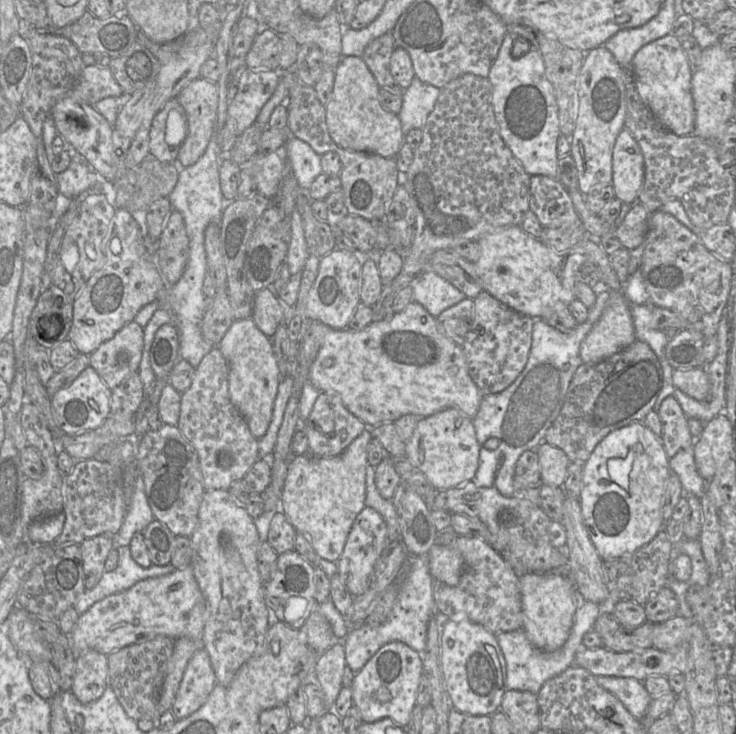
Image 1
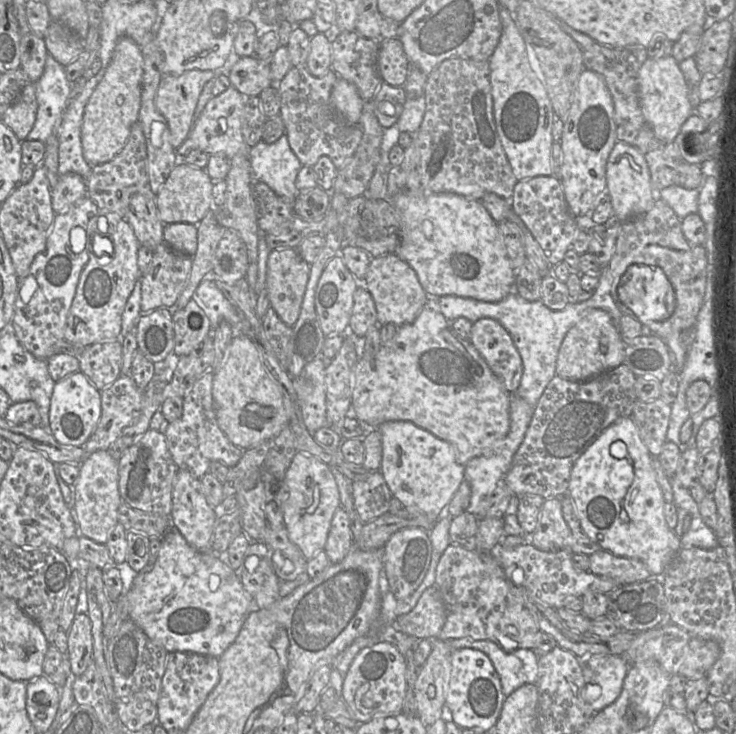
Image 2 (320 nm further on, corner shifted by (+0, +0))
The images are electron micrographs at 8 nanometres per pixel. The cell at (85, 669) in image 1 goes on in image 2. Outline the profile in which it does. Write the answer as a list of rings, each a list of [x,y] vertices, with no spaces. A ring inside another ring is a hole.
[[[76,614],[67,631],[68,654],[74,675],[82,675],[93,659],[92,625],[87,614]]]

